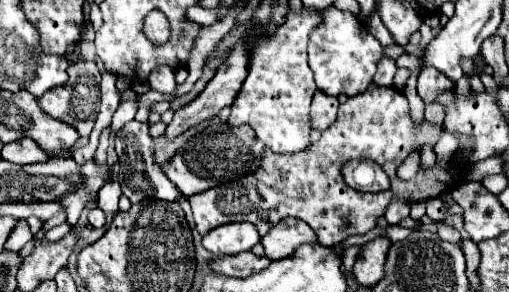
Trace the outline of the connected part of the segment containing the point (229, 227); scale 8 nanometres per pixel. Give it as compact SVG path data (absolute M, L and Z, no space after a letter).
M250 222L224 224L216 230L210 230L202 238L202 246L214 256L232 256L232 254L250 250L258 242L260 242L258 230Z

